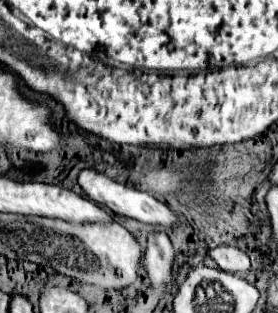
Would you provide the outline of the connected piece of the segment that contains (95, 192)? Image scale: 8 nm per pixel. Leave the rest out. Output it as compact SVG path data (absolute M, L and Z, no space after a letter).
M84 169L80 175L78 175L78 183L80 187L84 189L86 197L92 199L94 203L98 205L104 205L108 207L112 213L116 215L122 215L122 217L130 217L130 219L136 219L140 223L146 223L146 225L154 225L154 227L168 227L168 225L180 225L182 221L178 219L178 215L168 207L164 205L162 201L154 199L152 195L148 193L142 193L138 189L132 189L132 187L126 187L118 181L112 181L110 177L94 171L94 169Z

